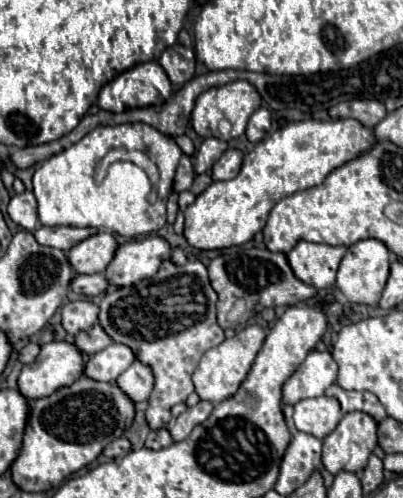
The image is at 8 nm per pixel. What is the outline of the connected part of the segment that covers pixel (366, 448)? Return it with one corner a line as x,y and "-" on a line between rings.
349,412
337,428
323,438
321,460
331,474
341,470
361,474
375,446
377,422
365,412

